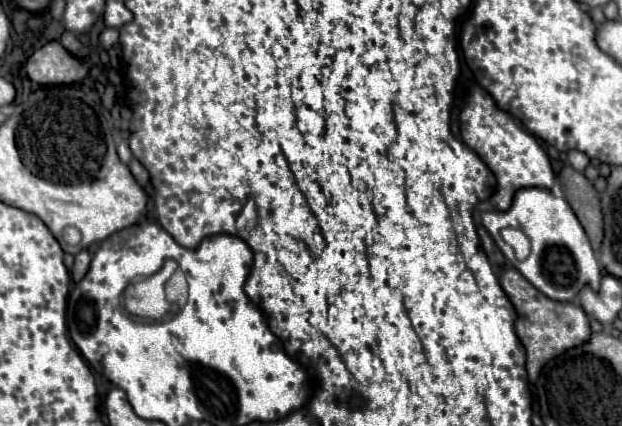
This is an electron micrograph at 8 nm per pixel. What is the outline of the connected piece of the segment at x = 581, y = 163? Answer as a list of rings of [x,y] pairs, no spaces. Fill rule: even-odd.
[[[568,151],[568,161],[576,171],[584,171],[588,165],[588,157],[580,151]]]

